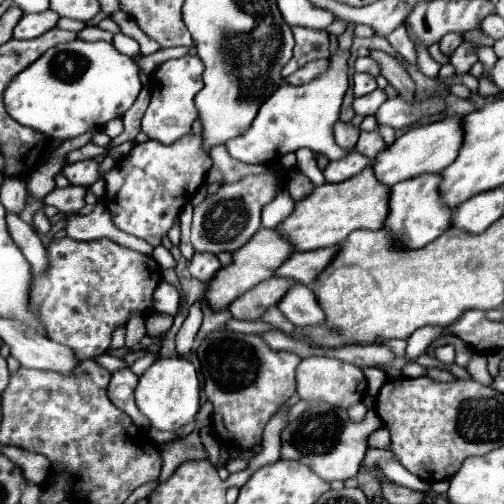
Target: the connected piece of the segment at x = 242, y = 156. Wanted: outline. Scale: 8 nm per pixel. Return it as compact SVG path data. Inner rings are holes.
M334 49L328 59L328 69L320 73L316 79L312 79L310 83L298 87L282 83L282 87L278 87L270 95L270 99L262 103L250 129L244 135L238 135L236 139L230 139L226 143L228 153L242 163L254 163L254 165L268 163L270 157L278 159L300 147L310 147L316 153L320 151L334 153L334 159L348 155L348 151L336 145L332 132L333 125L340 116L342 97L348 89L348 75L346 75L348 57L350 51Z

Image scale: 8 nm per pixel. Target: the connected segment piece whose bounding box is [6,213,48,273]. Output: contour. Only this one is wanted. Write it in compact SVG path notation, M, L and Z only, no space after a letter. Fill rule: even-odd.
M8 213L6 215L6 221L8 221L8 231L10 231L10 237L18 243L20 251L24 253L24 257L28 259L28 263L32 265L32 271L34 273L42 273L46 271L48 267L48 259L46 259L46 249L38 237L38 233L34 231L32 225L24 223L18 215L12 215Z

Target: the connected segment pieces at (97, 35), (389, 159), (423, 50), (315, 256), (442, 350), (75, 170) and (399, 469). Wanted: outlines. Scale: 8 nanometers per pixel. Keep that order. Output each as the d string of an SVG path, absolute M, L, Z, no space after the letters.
M84 27L78 33L78 39L82 39L82 41L108 41L108 43L112 43L112 37L114 37L112 33L106 33L98 27Z
M462 115L444 117L444 119L438 119L434 123L412 127L410 131L406 131L402 137L398 137L394 141L394 145L390 149L384 149L374 159L376 177L382 183L392 187L400 181L418 177L422 173L440 173L440 171L444 171L450 163L454 163L454 159L458 157L458 151L462 147L462 137L464 137L462 119L464 119Z
M416 43L416 53L418 53L418 69L428 75L428 77L438 77L438 71L440 71L440 63L436 63L430 53L428 53L428 47L422 47Z
M328 247L328 251L304 251L304 255L292 255L276 271L278 277L292 277L302 285L312 285L318 275L332 263L340 247Z
M453 345L440 346L436 349L436 359L442 363L452 365L455 361L455 349Z
M78 161L78 163L66 165L62 171L72 185L92 185L94 181L100 179L96 161Z
M368 447L366 449L366 455L362 459L362 467L368 469L368 471L374 471L374 469L380 469L390 481L398 483L398 485L404 485L404 487L410 487L414 491L430 491L430 483L428 481L422 481L420 477L408 473L400 463L398 459L392 455L392 451L388 449L374 449L374 447Z

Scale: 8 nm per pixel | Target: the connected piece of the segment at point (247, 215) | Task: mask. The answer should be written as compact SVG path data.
M250 175L238 183L222 185L216 195L206 197L194 209L192 221L192 245L198 253L212 253L218 255L222 251L234 253L242 245L250 241L250 237L262 227L260 213L266 203L270 203L276 191L282 187L284 179L276 175Z

